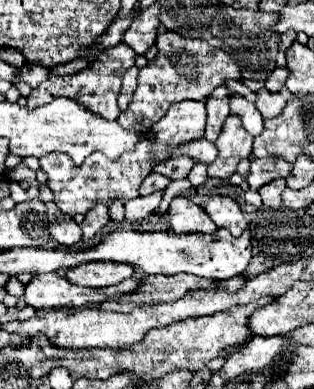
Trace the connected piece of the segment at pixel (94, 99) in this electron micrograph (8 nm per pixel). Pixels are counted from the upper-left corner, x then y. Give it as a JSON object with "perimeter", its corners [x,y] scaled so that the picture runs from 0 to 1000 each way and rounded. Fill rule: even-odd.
{"perimeter":[[[379,111],[366,126],[341,126],[341,136],[315,136],[315,157],[290,167],[290,177],[264,177],[264,188],[239,188],[239,198],[156,198],[143,213],[131,213],[118,229],[99,234],[86,249],[86,275],[131,275],[143,265],[162,265],[182,249],[226,249],[252,265],[264,265],[296,290],[360,311],[379,301],[385,280],[373,275],[373,249],[385,234],[385,203],[411,172],[430,167],[430,136],[404,126],[404,116]]]}

